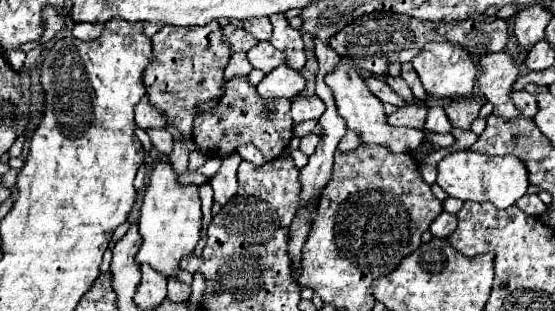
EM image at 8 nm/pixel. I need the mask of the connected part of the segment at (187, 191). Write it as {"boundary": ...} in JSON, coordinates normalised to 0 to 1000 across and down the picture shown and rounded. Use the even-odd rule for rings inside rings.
{"boundary":[[[283,518],[272,550],[265,621],[254,659],[250,756],[254,794],[247,814],[247,846],[265,846],[294,884],[312,884],[323,865],[330,820],[344,820],[362,756],[362,640],[355,595],[323,588],[323,556],[312,543],[308,518]]]}

